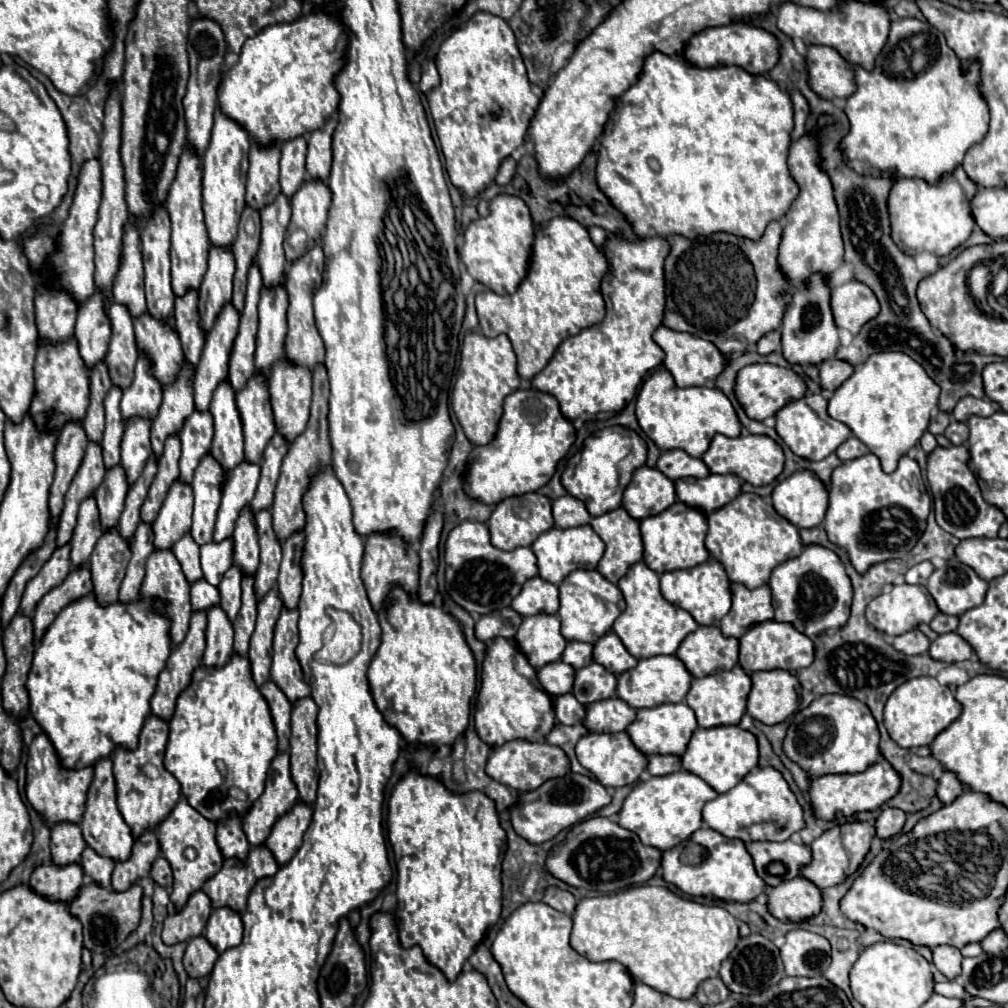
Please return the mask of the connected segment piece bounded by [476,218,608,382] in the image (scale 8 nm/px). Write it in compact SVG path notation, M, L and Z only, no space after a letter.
M552 218L544 228L536 232L536 240L532 246L532 264L520 288L514 294L504 294L504 296L490 292L490 290L476 294L476 308L478 308L478 320L480 320L482 334L486 338L506 334L518 358L518 376L530 382L538 372L544 370L544 366L550 362L550 358L554 356L556 348L560 346L564 338L574 336L580 330L600 324L604 320L604 300L600 294L600 282L606 272L608 272L606 258L592 244L588 230L576 220Z

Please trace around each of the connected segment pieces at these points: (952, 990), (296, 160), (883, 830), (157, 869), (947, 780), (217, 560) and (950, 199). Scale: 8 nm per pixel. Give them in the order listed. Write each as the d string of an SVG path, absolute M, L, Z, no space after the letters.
M954 980L936 984L936 986L934 986L934 992L936 992L936 994L942 994L942 996L946 996L946 998L962 998L962 996L966 996L964 986L958 984L958 982L954 982Z
M306 136L282 142L280 152L280 186L282 192L292 198L306 178Z
M884 808L876 820L876 836L888 840L902 832L906 822L906 814L900 808Z
M158 856L158 860L152 864L152 878L160 884L160 886L164 886L164 888L168 888L172 882L174 882L174 878L172 878L172 868L170 868L170 862L164 858L164 856Z
M944 772L942 778L938 780L938 798L944 804L952 804L964 790L964 784L958 780L958 776L954 772Z
M222 540L218 544L210 542L204 544L200 548L200 560L202 560L202 570L204 570L204 578L218 586L224 572L232 566L232 556L234 556L234 542L230 540Z
M962 166L936 184L926 184L918 178L896 180L888 198L894 242L912 256L918 252L932 252L936 256L950 254L954 248L962 246L974 230L974 218L970 216L970 200L974 198L974 192L976 184L966 176Z

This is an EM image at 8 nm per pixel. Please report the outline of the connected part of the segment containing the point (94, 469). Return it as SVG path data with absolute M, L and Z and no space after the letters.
M90 442L86 448L86 456L66 492L64 510L62 510L60 522L58 522L58 546L66 544L70 540L72 530L76 526L78 506L84 498L92 496L94 490L102 484L104 472L106 472L106 466L102 464L102 448L98 448L98 444L94 444L94 442Z

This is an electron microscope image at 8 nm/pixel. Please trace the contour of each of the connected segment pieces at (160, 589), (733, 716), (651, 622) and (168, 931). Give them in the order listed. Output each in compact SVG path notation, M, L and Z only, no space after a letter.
M170 548L166 550L154 550L150 556L148 556L148 562L146 562L146 576L144 576L144 582L142 582L142 596L150 598L160 598L160 602L156 602L156 610L162 614L162 600L168 602L166 606L166 616L172 620L172 626L170 626L170 636L172 636L172 642L174 644L180 644L188 632L188 624L190 624L190 616L192 616L192 604L190 604L190 582L186 580L184 572L182 572L182 566L178 564L178 558L174 556L174 552Z
M736 666L728 672L718 672L714 676L694 678L690 692L686 696L686 704L696 712L698 724L702 728L728 726L728 724L740 724L740 718L746 712L748 694L750 694L750 674L742 666Z
M636 562L634 566L630 566L626 576L618 582L618 588L624 594L626 610L614 622L612 630L620 636L628 652L636 658L674 654L678 650L678 644L682 644L682 640L690 632L694 632L694 628L698 628L698 624L694 624L694 618L686 610L670 604L662 596L660 576L654 570L650 570L644 562Z
M196 890L180 910L164 918L162 930L164 944L176 944L200 936L210 918L210 912L212 912L210 898L202 890Z

